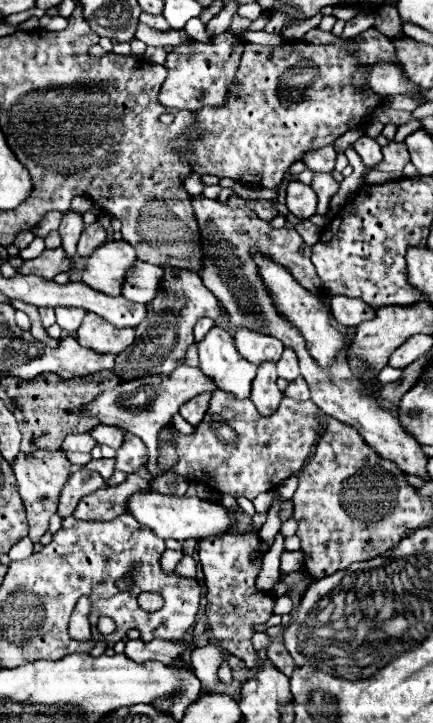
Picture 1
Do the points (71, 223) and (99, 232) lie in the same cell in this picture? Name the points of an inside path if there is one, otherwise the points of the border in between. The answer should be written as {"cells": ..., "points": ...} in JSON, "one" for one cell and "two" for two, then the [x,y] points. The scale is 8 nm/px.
{"cells":"two","points":[[79,258],[77,255],[77,245],[81,233],[84,231],[85,227]]}

